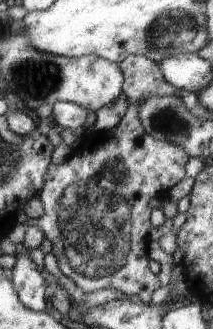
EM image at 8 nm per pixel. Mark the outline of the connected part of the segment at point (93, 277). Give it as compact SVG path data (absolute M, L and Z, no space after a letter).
M129 55L118 65L124 76L122 92L128 97L126 113L117 126L97 133L90 139L82 139L63 163L51 163L47 167L43 188L37 194L44 212L39 218L21 217L20 221L29 230L41 231L45 235L45 239L51 243L59 270L75 282L79 293L115 288L126 295L137 294L147 304L153 292L160 288L157 275L148 265L147 234L153 228L149 220L152 210L149 200L153 197L163 198L167 190L183 180L185 164L190 156L173 141L154 139L142 125L138 105L148 97L181 98L180 90L165 80L158 62L143 55Z

